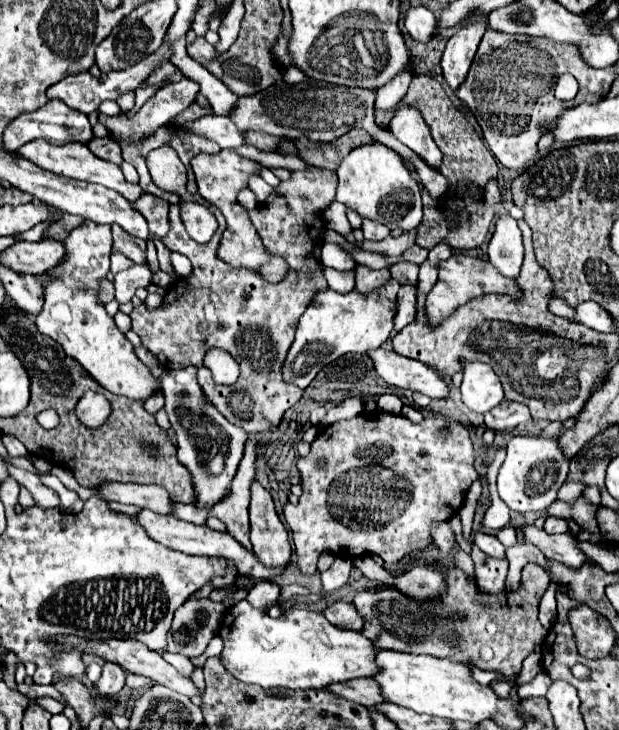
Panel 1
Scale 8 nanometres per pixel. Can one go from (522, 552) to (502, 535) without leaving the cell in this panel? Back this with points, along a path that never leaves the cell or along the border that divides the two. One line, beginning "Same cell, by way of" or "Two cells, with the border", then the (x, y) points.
Two cells, with the border (505, 548), (511, 548), (512, 546), (515, 546), (516, 542), (518, 541), (516, 540), (516, 530), (514, 530), (514, 528)

